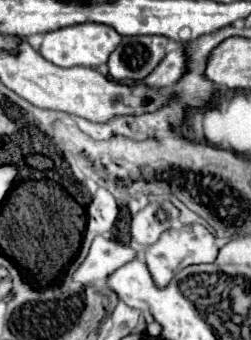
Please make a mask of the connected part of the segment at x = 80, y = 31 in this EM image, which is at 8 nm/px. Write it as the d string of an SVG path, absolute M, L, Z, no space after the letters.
M88 23L88 25L72 25L72 27L64 27L52 33L44 35L42 47L40 47L40 55L60 67L74 67L74 65L82 65L82 67L102 67L106 65L110 53L120 45L122 35L108 27L108 25L100 25L100 23Z

